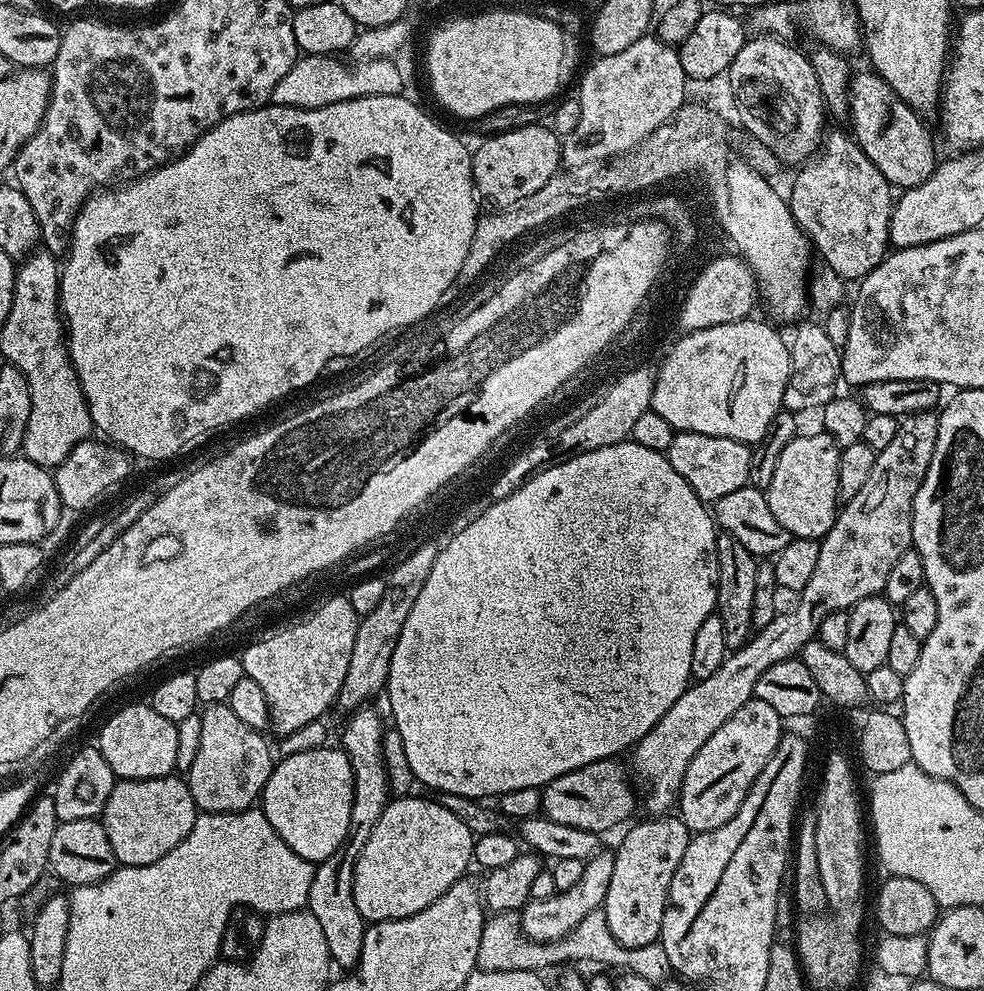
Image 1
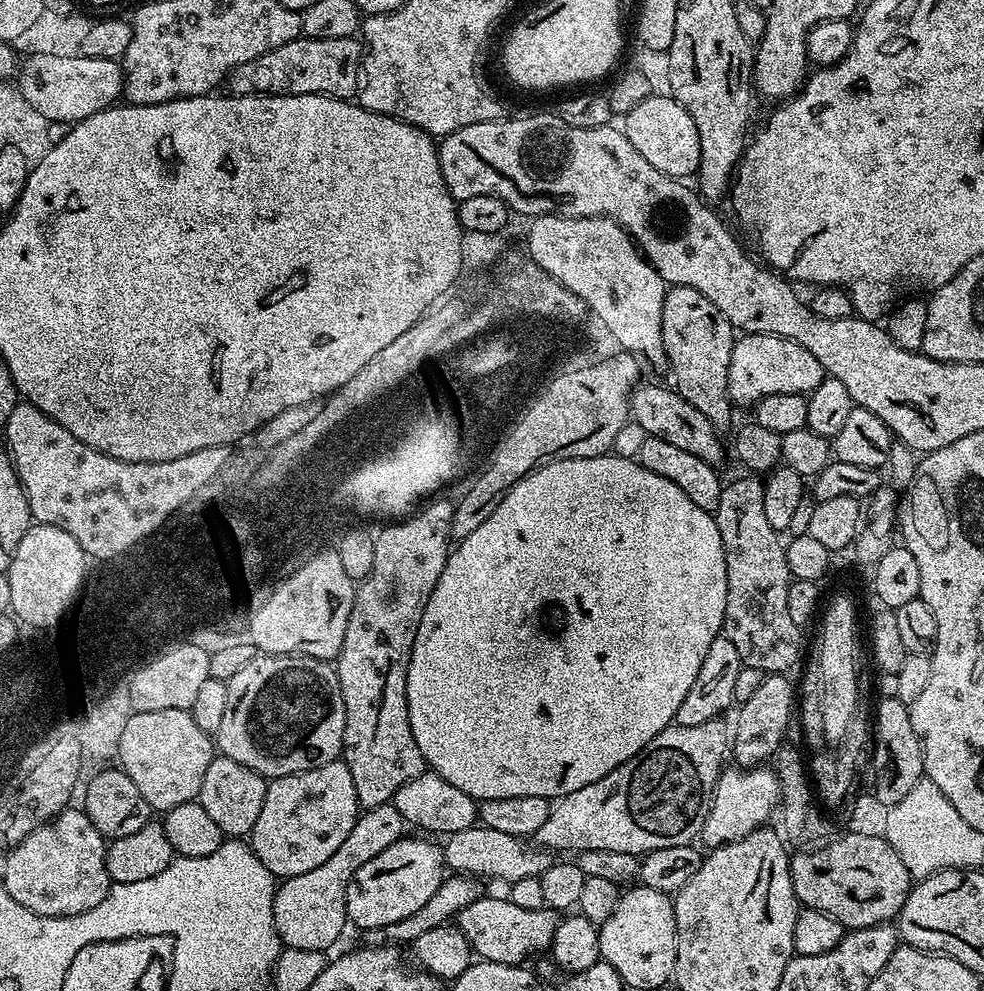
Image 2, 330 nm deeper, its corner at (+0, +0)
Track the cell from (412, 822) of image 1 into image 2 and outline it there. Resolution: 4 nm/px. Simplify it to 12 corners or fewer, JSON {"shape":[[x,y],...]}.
{"shape":[[428,841],[394,842],[354,874],[347,919],[410,918],[446,875]]}

